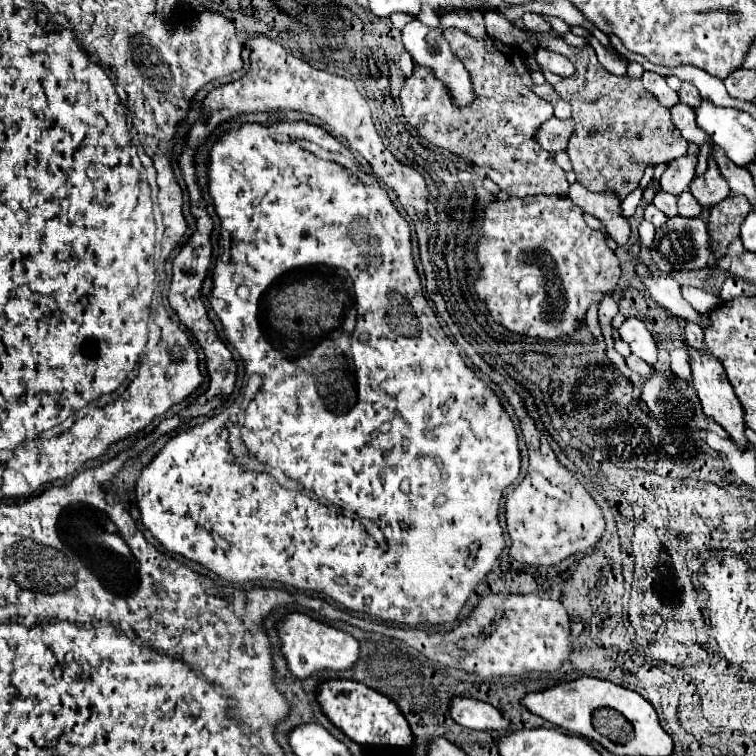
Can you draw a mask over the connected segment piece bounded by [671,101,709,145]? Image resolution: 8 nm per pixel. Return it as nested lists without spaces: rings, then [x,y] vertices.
[[[677,103],[671,107],[671,115],[673,115],[673,123],[677,125],[677,129],[681,131],[681,135],[695,145],[701,145],[703,141],[709,141],[709,137],[705,137],[705,131],[701,131],[695,123],[695,111],[691,107],[685,107],[685,103]]]

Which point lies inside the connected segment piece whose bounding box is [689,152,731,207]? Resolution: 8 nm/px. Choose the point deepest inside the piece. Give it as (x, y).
(710, 188)

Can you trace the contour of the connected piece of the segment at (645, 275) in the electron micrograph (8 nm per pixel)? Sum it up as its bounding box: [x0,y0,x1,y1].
[637,265,707,327]

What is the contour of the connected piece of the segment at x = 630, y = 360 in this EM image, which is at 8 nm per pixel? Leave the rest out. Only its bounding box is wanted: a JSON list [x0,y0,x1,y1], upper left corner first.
[627,355,653,377]

